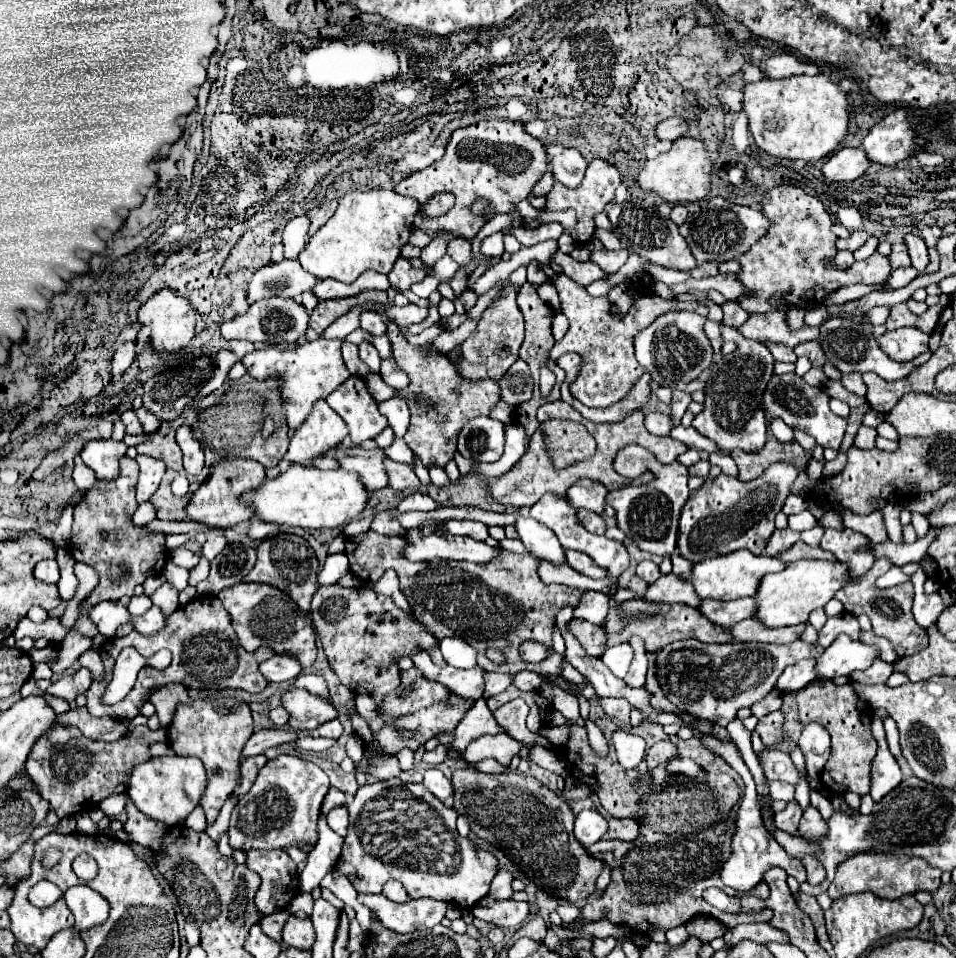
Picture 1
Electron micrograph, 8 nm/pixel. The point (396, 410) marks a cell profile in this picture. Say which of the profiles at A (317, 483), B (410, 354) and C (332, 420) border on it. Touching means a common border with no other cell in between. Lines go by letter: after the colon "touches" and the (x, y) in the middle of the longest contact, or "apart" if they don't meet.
A: apart
B: touches (409, 412)
C: apart

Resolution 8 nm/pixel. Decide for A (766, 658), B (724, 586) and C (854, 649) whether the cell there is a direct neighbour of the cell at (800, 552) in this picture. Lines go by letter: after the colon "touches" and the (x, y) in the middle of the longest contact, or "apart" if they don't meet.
A: apart
B: touches (782, 560)
C: apart

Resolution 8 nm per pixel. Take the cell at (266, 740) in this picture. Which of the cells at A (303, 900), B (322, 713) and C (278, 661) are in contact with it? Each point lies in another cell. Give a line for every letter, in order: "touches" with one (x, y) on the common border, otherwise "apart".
A: apart
B: touches (301, 730)
C: apart

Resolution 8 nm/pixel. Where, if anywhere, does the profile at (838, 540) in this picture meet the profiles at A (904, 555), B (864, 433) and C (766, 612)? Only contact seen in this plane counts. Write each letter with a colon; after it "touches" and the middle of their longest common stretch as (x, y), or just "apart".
A: touches (870, 551)
B: apart
C: touches (848, 567)

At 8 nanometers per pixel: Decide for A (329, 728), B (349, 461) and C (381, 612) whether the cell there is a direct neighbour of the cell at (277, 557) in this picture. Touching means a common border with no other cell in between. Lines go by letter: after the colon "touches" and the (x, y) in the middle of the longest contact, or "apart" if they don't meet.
A: apart
B: apart
C: touches (312, 597)

